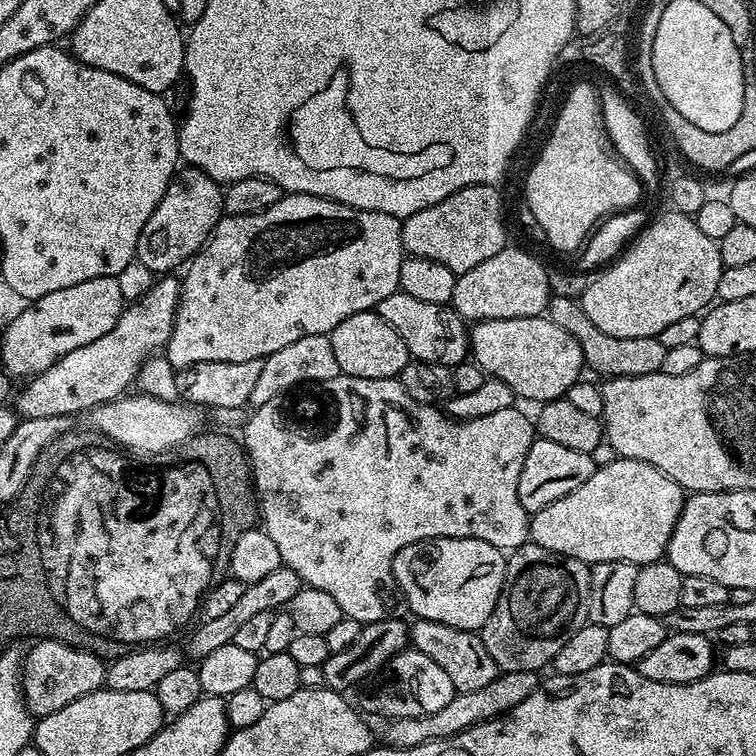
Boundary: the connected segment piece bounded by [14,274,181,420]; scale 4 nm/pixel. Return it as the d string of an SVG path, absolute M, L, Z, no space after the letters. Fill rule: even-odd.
M161 275L152 283L150 290L146 290L146 294L125 307L114 330L102 334L102 338L86 346L78 346L78 350L70 350L70 354L54 362L54 366L31 377L25 383L28 385L16 396L15 411L25 420L75 417L76 412L87 414L99 404L125 395L131 389L128 387L137 383L140 367L161 350L167 349L180 301L180 286L181 281L175 275Z

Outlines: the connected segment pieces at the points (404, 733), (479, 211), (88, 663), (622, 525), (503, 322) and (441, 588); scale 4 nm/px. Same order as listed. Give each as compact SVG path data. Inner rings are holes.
M514 670L500 672L490 686L482 686L482 690L473 692L457 692L448 706L443 706L437 713L425 713L420 717L404 717L389 719L384 725L385 745L394 748L409 748L425 744L431 740L445 740L470 726L480 724L484 720L493 720L519 706L542 683L541 677L530 670Z
M490 184L466 186L450 198L442 198L426 210L403 217L402 246L408 256L430 258L442 262L457 274L474 270L486 258L494 258L506 246L504 240L504 204L500 201L499 187Z
M37 639L33 644L36 645L28 656L26 652L26 667L22 672L22 691L33 717L54 714L54 710L62 710L62 706L70 706L70 702L105 687L106 664L101 657L57 640Z
M612 458L609 464L601 463L596 472L578 486L578 490L570 490L570 494L558 498L558 502L550 502L550 506L531 513L530 540L559 556L578 558L589 566L602 562L630 562L637 566L652 564L665 559L685 499L684 489L674 482L674 478L662 474L662 470L646 462Z
M544 314L473 323L470 328L470 356L473 361L476 359L477 366L484 374L491 379L506 382L506 386L510 386L510 390L514 390L521 401L543 402L567 397L570 386L574 386L574 382L581 379L586 368L582 346L578 346L578 342L574 342L574 338L566 334L562 326L554 326L554 322Z
M439 536L433 540L419 540L398 550L392 579L416 620L442 622L458 630L476 632L484 627L486 618L490 618L498 602L505 567L505 553L490 546L490 542Z

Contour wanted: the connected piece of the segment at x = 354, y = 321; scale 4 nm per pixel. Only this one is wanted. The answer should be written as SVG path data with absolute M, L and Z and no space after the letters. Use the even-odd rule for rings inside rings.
M375 310L350 314L346 322L338 322L338 326L334 326L328 341L330 346L334 346L334 358L338 358L341 373L354 378L391 380L399 377L410 359L406 342L398 338L398 330L394 330L394 326L390 326L390 322L386 322Z

